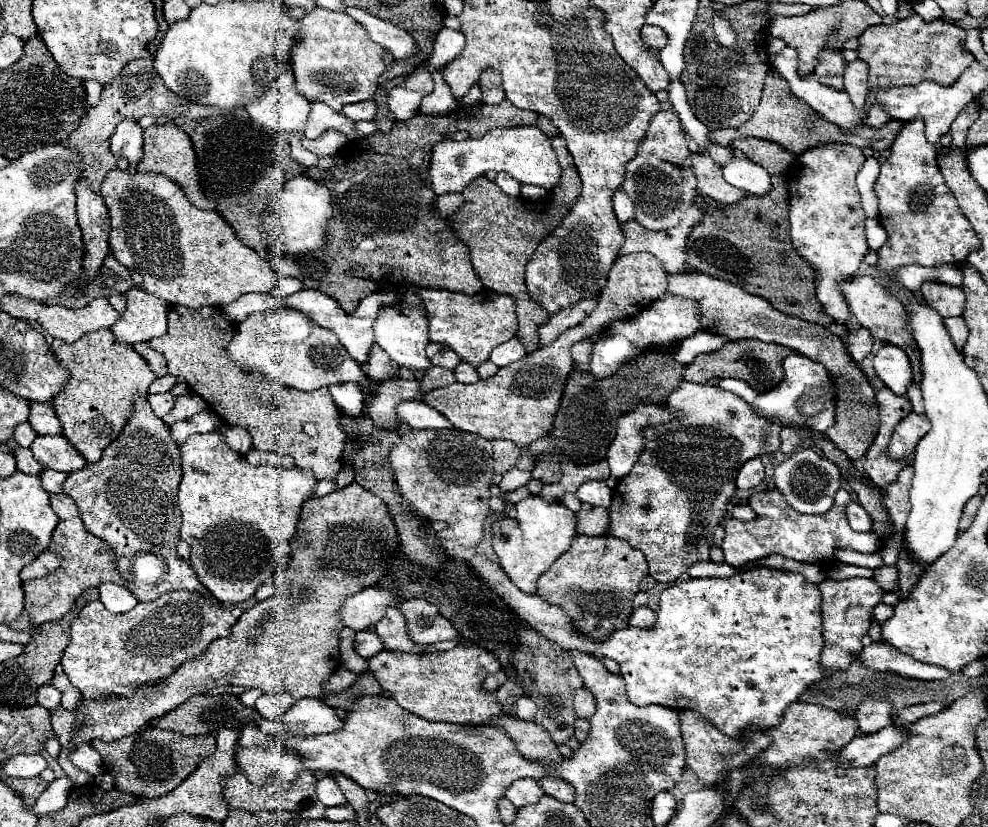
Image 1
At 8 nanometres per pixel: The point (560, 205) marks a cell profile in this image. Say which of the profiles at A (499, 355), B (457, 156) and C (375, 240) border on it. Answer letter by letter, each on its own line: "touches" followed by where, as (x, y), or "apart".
A: touches (521, 343)
B: touches (558, 164)
C: touches (469, 253)

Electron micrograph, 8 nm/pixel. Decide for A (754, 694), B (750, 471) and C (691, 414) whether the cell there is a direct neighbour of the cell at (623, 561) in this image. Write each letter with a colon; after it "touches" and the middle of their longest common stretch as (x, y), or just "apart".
A: touches (575, 625)
B: apart
C: touches (633, 547)

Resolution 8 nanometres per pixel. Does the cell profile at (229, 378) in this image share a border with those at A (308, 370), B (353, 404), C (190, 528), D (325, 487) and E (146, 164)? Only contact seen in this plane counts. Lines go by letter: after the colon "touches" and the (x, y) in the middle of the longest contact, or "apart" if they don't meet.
A: touches (265, 374)
B: touches (334, 402)
C: touches (308, 470)
D: touches (327, 479)
E: apart

